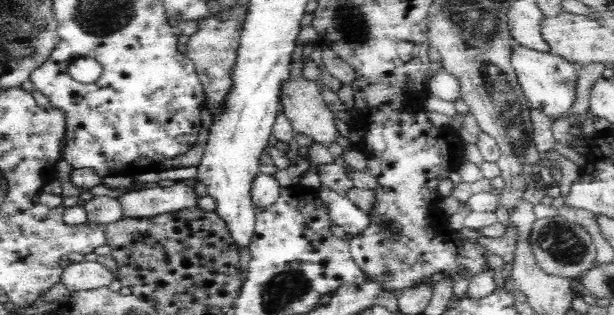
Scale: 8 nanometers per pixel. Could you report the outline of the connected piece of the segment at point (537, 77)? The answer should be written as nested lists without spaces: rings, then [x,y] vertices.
[[[515,42],[512,48],[511,64],[517,72],[517,79],[530,107],[538,109],[550,119],[569,117],[569,111],[575,103],[575,87],[577,87],[578,79],[573,63],[559,55],[525,48]]]

